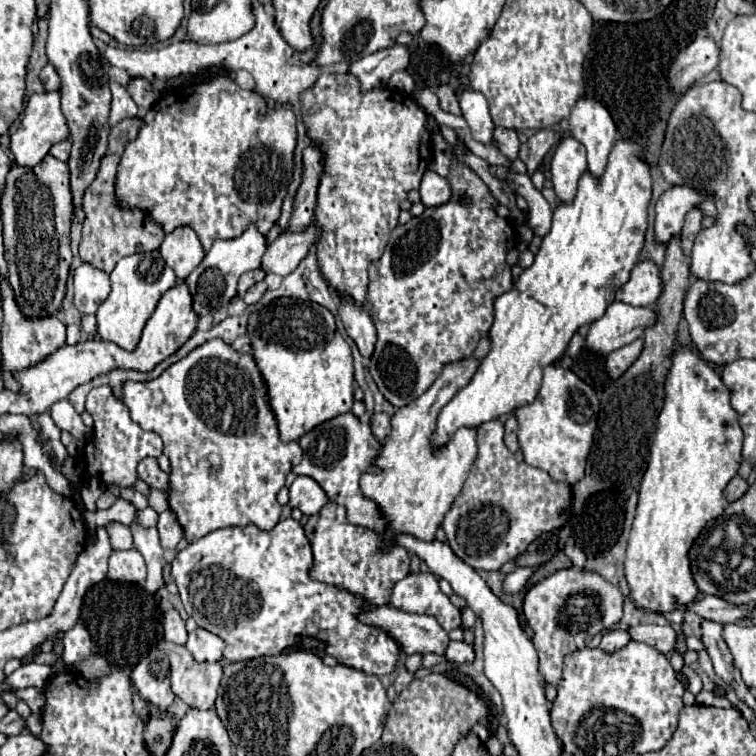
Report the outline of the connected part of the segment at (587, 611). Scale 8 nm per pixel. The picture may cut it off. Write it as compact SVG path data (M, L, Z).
M571 566L533 584L523 598L523 614L533 630L533 644L539 654L539 672L543 682L557 686L561 680L563 658L571 652L583 650L595 634L621 622L623 594L619 586L611 584L601 574Z

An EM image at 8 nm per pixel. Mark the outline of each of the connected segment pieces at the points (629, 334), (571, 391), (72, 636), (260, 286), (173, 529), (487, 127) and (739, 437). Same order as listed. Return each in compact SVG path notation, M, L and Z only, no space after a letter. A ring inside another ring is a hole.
M613 302L605 316L595 320L587 334L587 346L595 352L609 354L645 334L657 322L653 308L635 308L625 302Z
M547 366L543 370L543 384L537 394L537 400L515 412L515 416L519 420L517 438L521 444L525 462L529 466L545 470L553 480L561 480L561 472L565 476L565 482L569 482L569 484L575 484L577 480L581 480L585 474L585 460L591 450L593 434L597 428L597 414L599 414L599 400L597 400L595 390L589 384L579 380L571 370L563 370L559 366Z
M77 622L69 632L63 634L63 660L65 664L77 664L85 658L89 658L91 654L91 636L87 632L87 628Z
M257 282L255 286L251 286L249 290L247 290L247 294L243 296L243 302L249 306L249 304L255 304L255 302L259 302L261 298L263 298L263 294L267 292L267 284L265 282Z
M165 510L163 514L159 514L157 528L159 528L159 538L163 548L175 548L177 542L183 538L183 528L171 510Z
M471 86L465 88L463 92L457 92L457 94L459 94L463 118L467 120L473 138L485 146L495 144L495 136L493 136L495 124L491 120L489 106L487 106L487 100L483 98L483 94L475 92Z
M677 348L671 362L673 364L665 382L665 404L659 414L649 464L641 480L637 514L625 558L625 578L631 590L629 598L639 610L651 614L667 614L671 610L677 610L679 606L687 606L689 602L693 602L693 598L699 596L689 566L689 550L705 524L721 516L727 508L729 502L723 490L729 480L737 476L739 464L743 460L743 432L737 422L737 412L729 404L729 390L723 386L721 378L701 356L697 356L689 348Z

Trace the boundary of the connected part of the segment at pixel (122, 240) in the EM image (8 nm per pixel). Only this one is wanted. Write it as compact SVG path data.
M127 118L111 128L105 158L101 158L97 178L89 184L89 190L85 190L85 198L83 198L85 220L83 220L83 232L81 232L81 242L79 242L79 256L81 256L81 262L89 262L91 266L97 266L105 274L111 274L115 264L125 256L131 256L135 252L157 250L165 238L163 230L149 218L149 214L141 210L121 210L113 204L115 168L119 164L119 158L127 142L131 142L137 136L139 128L141 128L139 118Z

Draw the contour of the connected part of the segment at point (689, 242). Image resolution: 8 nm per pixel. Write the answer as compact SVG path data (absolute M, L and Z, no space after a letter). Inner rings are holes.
M693 208L689 210L687 218L685 218L685 226L681 230L681 242L683 242L683 254L685 256L691 256L691 248L693 248L693 242L697 238L697 234L701 232L701 220L703 220L703 212L699 208Z

